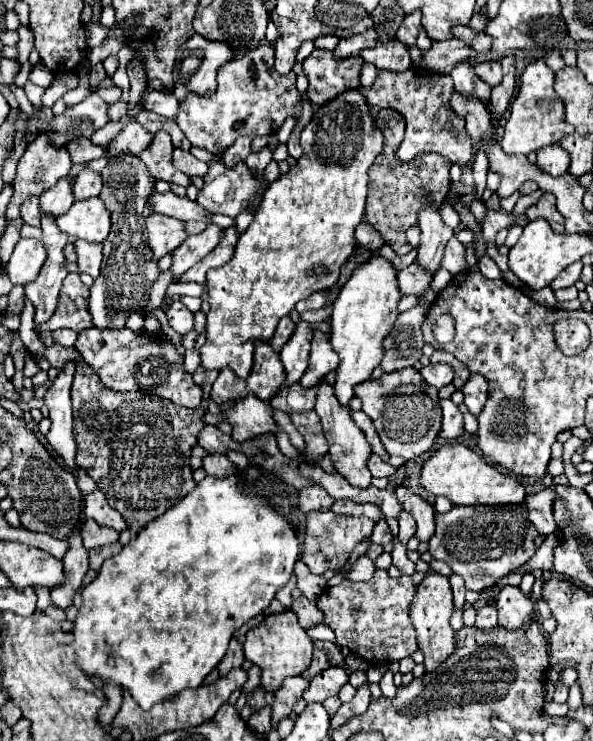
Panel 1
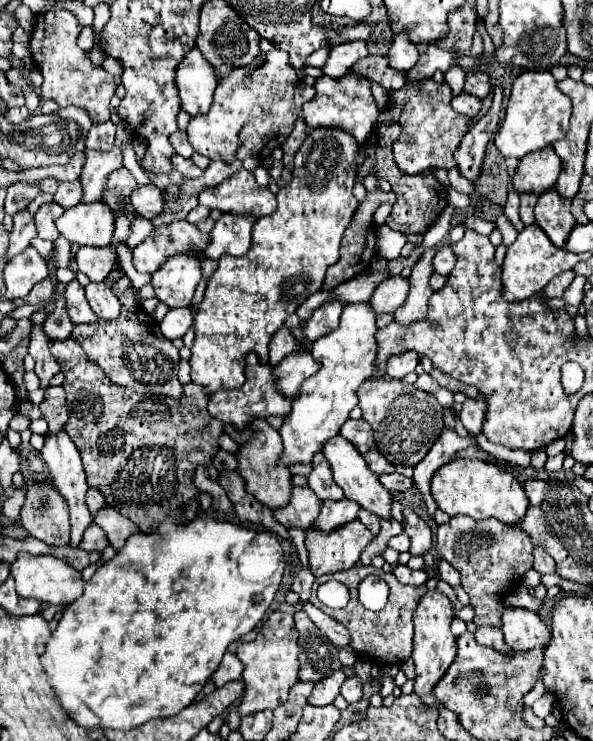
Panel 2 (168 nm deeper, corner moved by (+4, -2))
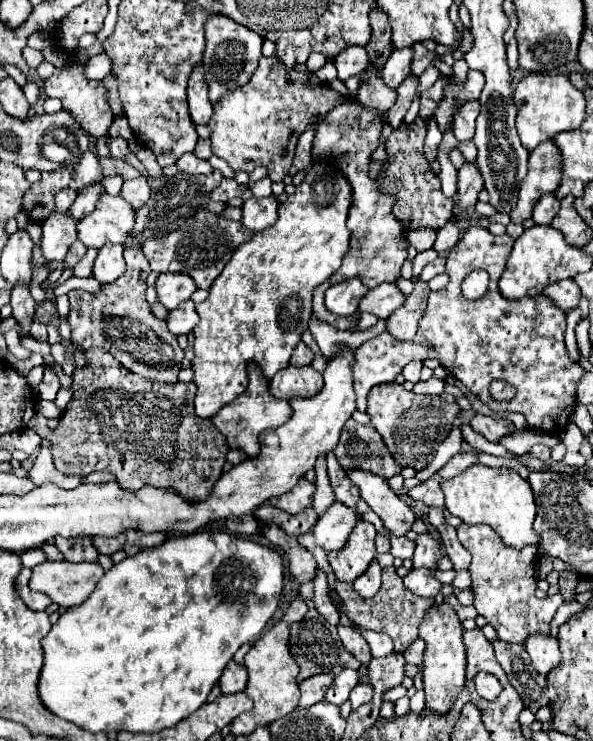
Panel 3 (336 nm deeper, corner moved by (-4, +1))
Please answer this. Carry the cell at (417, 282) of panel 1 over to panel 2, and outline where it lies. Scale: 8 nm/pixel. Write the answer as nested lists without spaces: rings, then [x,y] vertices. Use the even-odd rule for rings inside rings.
[[[400,274],[392,276],[378,284],[378,288],[374,290],[374,294],[370,298],[370,306],[374,308],[376,314],[396,312],[408,298],[408,288],[410,288],[408,278],[404,278]]]

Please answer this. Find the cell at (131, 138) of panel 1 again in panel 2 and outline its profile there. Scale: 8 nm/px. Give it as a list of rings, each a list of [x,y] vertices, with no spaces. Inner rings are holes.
[[[122,118],[116,126],[116,142],[110,150],[84,150],[86,164],[80,176],[84,186],[82,202],[98,202],[102,198],[106,178],[110,172],[122,168],[122,146],[130,140],[132,132],[128,132],[128,122]]]

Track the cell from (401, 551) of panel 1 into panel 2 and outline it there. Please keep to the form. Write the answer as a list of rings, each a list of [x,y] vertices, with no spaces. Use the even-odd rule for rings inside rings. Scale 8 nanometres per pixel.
[[[398,564],[398,566],[394,568],[394,576],[396,576],[402,584],[410,584],[410,586],[420,586],[420,584],[424,584],[424,582],[428,580],[428,574],[426,574],[424,570],[412,570],[412,568],[402,566],[402,564]]]

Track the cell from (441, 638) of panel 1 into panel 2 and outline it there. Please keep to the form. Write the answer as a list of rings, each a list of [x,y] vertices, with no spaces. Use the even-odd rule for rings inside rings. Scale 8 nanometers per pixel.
[[[428,590],[420,598],[420,604],[414,612],[414,650],[412,650],[412,660],[416,664],[414,692],[422,698],[424,704],[434,706],[434,708],[440,708],[440,704],[436,704],[436,698],[432,696],[432,688],[436,686],[436,682],[444,676],[444,672],[456,658],[456,638],[450,632],[452,618],[454,618],[454,608],[448,596],[440,590]]]

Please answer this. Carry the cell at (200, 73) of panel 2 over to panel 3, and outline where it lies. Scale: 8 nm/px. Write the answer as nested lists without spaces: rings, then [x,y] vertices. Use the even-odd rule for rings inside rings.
[[[196,65],[188,81],[188,111],[196,125],[206,125],[212,117],[212,103],[208,101],[208,85],[204,81],[202,65]]]

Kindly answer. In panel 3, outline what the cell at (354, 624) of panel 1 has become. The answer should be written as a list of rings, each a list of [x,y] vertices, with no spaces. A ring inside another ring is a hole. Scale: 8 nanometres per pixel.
[[[394,567],[382,569],[382,587],[372,599],[358,597],[350,587],[348,587],[350,597],[346,597],[346,583],[342,583],[342,581],[336,583],[336,591],[342,597],[344,611],[352,619],[352,623],[356,623],[362,629],[372,629],[372,631],[380,631],[380,633],[390,635],[394,641],[396,653],[404,653],[404,649],[418,637],[418,625],[420,625],[424,613],[434,605],[432,599],[416,597],[412,591],[408,591]]]

